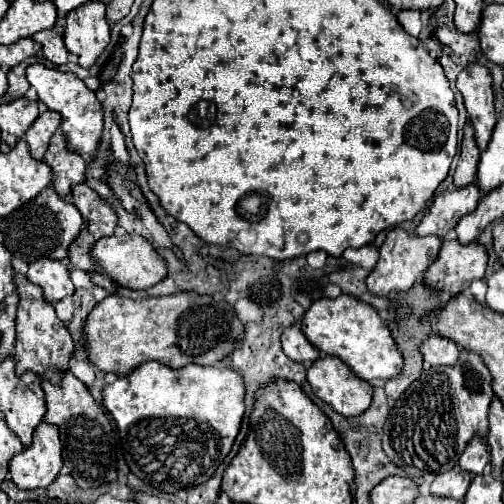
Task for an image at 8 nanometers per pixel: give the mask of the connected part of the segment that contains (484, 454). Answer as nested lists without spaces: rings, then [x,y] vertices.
[[[476,437],[476,439],[466,447],[466,451],[462,453],[462,457],[460,457],[460,461],[458,461],[458,467],[460,467],[462,471],[472,473],[472,475],[480,475],[480,473],[484,471],[484,467],[488,465],[488,461],[490,461],[490,451],[488,451],[488,447],[484,445],[484,441]]]

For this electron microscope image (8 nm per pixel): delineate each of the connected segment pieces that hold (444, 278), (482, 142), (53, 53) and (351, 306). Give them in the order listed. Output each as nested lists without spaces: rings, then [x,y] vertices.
[[[444,241],[438,259],[428,267],[424,279],[426,279],[426,285],[434,285],[434,289],[438,289],[438,291],[462,293],[470,287],[472,279],[484,277],[486,265],[488,265],[488,253],[486,253],[484,245],[480,245],[480,243],[462,245],[460,241]]]
[[[470,63],[458,75],[456,87],[464,95],[464,105],[468,109],[470,123],[476,131],[476,143],[480,149],[486,149],[496,121],[492,75],[484,65]]]
[[[54,25],[52,29],[38,31],[32,39],[42,45],[42,53],[44,53],[44,57],[48,61],[52,61],[54,65],[68,63],[68,49],[64,45],[64,29],[62,29],[62,25]]]
[[[340,295],[336,299],[320,297],[304,313],[302,331],[308,341],[324,351],[326,355],[340,357],[358,377],[364,381],[370,379],[392,379],[402,371],[402,355],[394,343],[390,329],[380,319],[376,309],[352,295]]]

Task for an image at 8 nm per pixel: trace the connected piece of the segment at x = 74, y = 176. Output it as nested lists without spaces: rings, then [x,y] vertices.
[[[62,131],[54,133],[44,161],[48,163],[48,167],[54,173],[54,179],[52,179],[54,191],[66,203],[70,203],[72,201],[72,185],[78,185],[78,183],[86,181],[86,163],[80,155],[70,153],[66,143],[68,141],[62,135]]]

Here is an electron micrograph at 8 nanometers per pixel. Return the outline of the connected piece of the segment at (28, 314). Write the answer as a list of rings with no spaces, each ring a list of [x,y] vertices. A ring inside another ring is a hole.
[[[24,275],[14,277],[16,293],[20,295],[18,317],[16,317],[16,373],[22,375],[24,371],[34,371],[42,379],[58,385],[62,375],[70,369],[68,361],[74,353],[74,341],[66,329],[66,325],[56,317],[54,307],[42,297],[42,289],[30,283]]]

